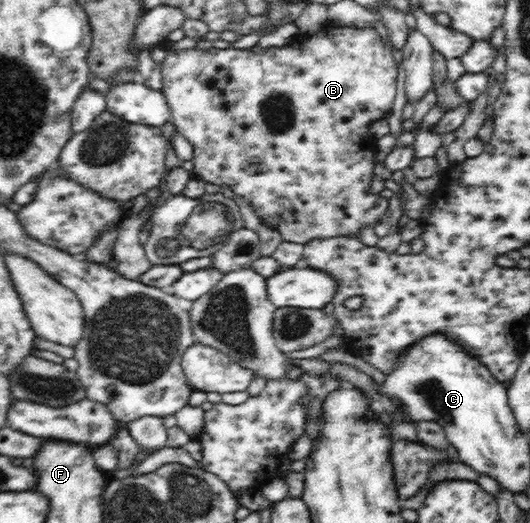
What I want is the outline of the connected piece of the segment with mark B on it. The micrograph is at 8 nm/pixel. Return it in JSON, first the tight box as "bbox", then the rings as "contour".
{"bbox":[162,26,397,245],"contour":[[[353,26],[325,27],[319,29],[304,43],[289,42],[286,46],[278,48],[263,48],[259,52],[243,49],[211,48],[198,50],[193,47],[189,50],[174,53],[170,47],[174,43],[166,40],[162,46],[167,52],[162,67],[163,95],[167,100],[172,115],[171,122],[176,127],[179,136],[185,137],[193,146],[192,174],[205,183],[215,185],[228,185],[236,195],[245,197],[254,209],[260,222],[265,227],[279,231],[282,241],[300,243],[305,245],[313,239],[329,239],[329,237],[343,237],[343,235],[362,236],[361,227],[373,227],[377,221],[383,221],[389,211],[389,200],[380,193],[370,193],[369,188],[373,181],[373,168],[375,163],[375,138],[369,133],[369,125],[387,119],[393,109],[395,95],[397,95],[397,62],[393,51],[379,36],[373,27],[355,28]]]}

